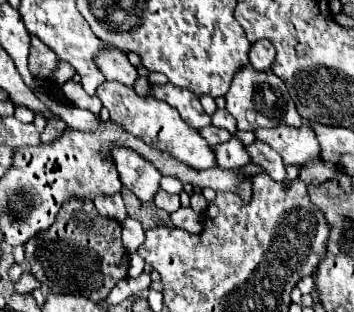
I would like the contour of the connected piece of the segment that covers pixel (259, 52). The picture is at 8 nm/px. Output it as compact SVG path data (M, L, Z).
M260 39L250 49L250 63L256 71L266 71L272 67L272 61L276 57L276 49L268 39Z

